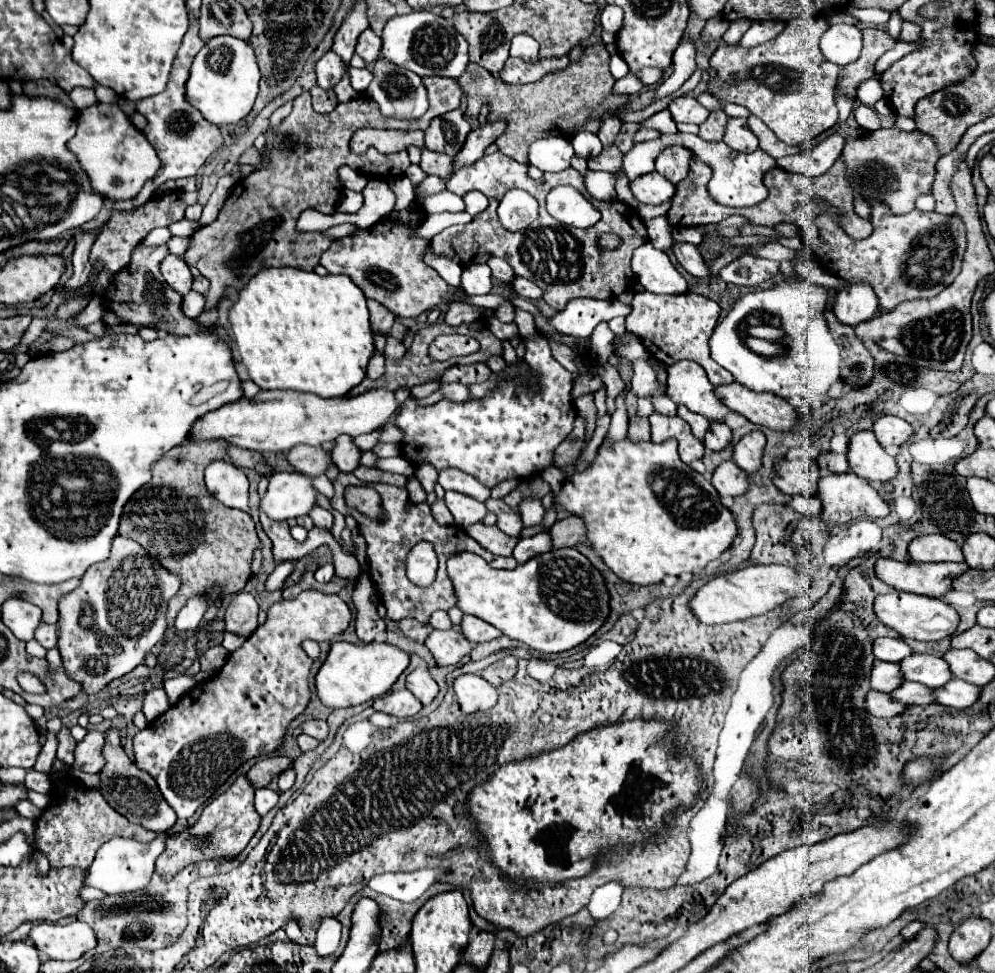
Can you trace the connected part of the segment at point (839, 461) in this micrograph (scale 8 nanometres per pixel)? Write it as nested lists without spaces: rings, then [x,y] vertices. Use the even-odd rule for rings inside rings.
[[[822,453],[818,457],[818,467],[824,473],[848,473],[850,465],[848,465],[848,457],[846,455],[838,455],[838,453]]]

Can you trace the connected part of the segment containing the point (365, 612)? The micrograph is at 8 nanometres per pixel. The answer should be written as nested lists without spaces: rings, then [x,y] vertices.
[[[364,573],[358,577],[358,585],[354,589],[354,605],[356,605],[356,635],[360,641],[370,643],[382,631],[386,631],[384,621],[376,613],[376,605],[372,603],[372,595],[376,587],[372,579]]]

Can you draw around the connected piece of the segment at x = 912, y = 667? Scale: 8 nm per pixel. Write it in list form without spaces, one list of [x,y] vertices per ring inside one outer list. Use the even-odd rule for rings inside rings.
[[[914,653],[914,655],[906,657],[900,663],[900,667],[902,667],[902,673],[908,681],[924,683],[930,689],[938,689],[938,687],[942,687],[942,685],[946,685],[948,681],[954,679],[946,661],[940,659],[940,657],[934,657],[934,655]]]

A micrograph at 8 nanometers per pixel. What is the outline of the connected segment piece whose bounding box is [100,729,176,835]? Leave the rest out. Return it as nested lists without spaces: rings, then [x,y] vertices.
[[[108,729],[106,731],[106,745],[104,745],[104,757],[106,757],[106,765],[100,771],[102,775],[102,785],[100,785],[100,793],[102,797],[110,803],[112,809],[116,809],[118,813],[122,813],[128,821],[142,825],[148,831],[154,833],[168,833],[174,823],[176,823],[176,813],[174,809],[170,809],[170,805],[164,801],[156,781],[146,773],[140,771],[124,753],[122,745],[120,745],[120,731],[116,729]]]

